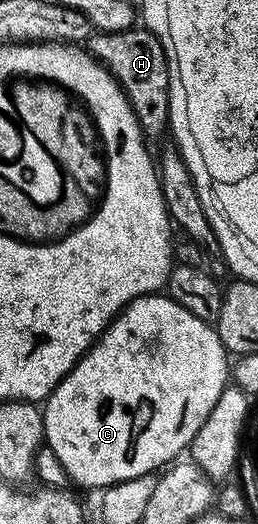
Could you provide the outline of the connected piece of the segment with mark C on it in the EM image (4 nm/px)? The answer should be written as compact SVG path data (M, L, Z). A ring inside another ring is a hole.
M163 292L135 298L113 319L105 333L99 337L98 342L84 354L83 359L67 373L67 376L55 385L55 391L45 399L45 405L41 410L45 445L56 453L68 479L72 483L76 482L79 486L106 488L117 485L119 482L133 480L134 477L155 474L159 470L157 469L158 466L163 468L174 463L180 457L178 454L182 450L184 453L190 447L191 441L195 439L201 428L201 424L205 424L209 412L213 412L221 392L229 385L229 362L227 366L227 359L229 359L229 353L223 346L216 327L212 323L197 320L197 316L193 316L193 312L185 312L185 308L181 308L181 304L177 304Z

